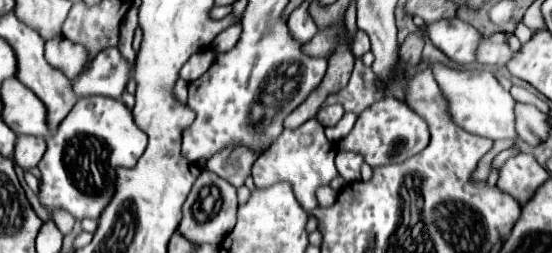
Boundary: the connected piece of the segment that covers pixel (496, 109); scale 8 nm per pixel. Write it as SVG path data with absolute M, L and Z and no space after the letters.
M434 63L434 79L442 87L446 99L450 99L450 113L454 115L454 123L462 129L470 131L472 135L480 135L492 141L498 139L512 139L518 141L516 133L516 99L506 91L492 73L488 71L456 71L448 69L442 63Z

